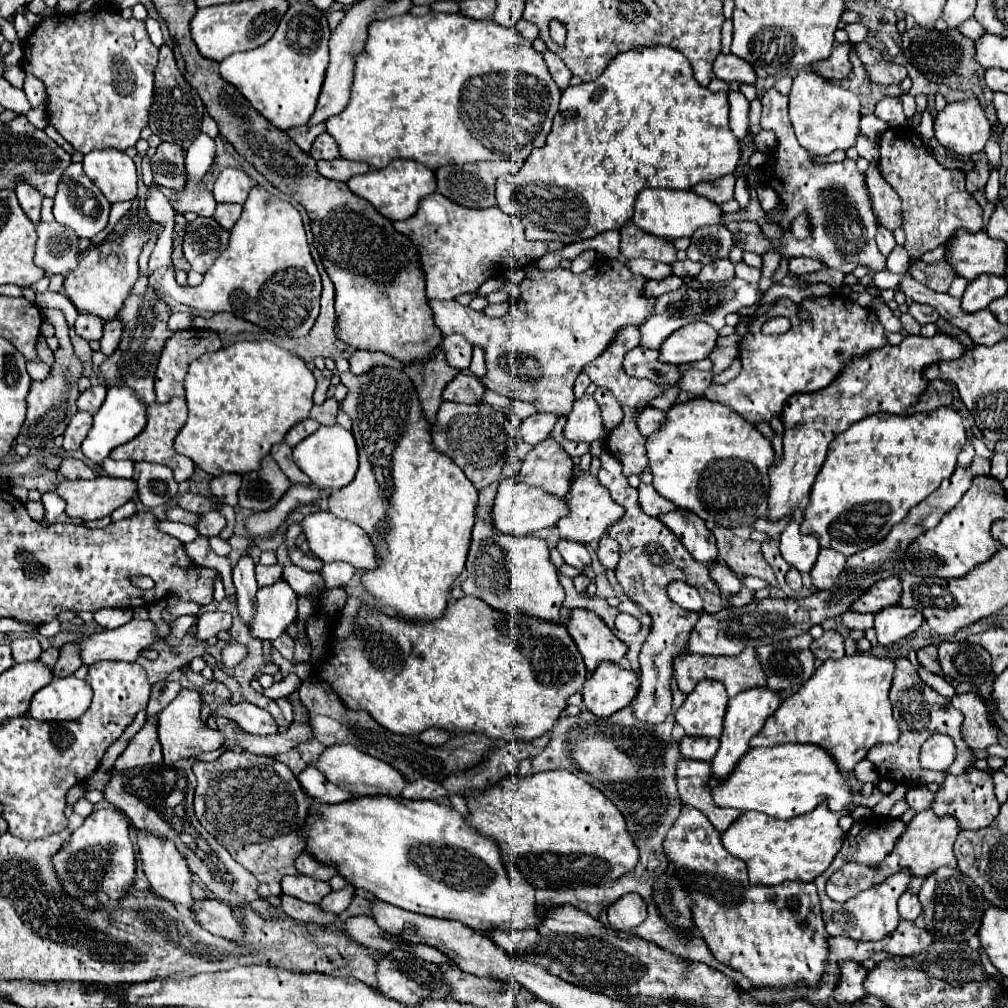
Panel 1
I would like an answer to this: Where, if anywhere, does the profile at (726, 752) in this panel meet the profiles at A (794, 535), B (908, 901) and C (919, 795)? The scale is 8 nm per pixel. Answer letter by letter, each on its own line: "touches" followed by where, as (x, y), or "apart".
A: apart
B: apart
C: apart

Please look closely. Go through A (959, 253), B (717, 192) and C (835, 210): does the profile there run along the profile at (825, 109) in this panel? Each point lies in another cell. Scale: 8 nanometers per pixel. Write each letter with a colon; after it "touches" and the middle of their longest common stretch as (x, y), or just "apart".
A: apart
B: apart
C: touches (793, 129)

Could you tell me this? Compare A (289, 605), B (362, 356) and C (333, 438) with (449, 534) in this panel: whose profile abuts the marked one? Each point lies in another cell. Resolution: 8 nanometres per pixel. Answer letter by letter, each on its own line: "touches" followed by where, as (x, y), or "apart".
A: apart
B: touches (373, 367)
C: touches (357, 460)

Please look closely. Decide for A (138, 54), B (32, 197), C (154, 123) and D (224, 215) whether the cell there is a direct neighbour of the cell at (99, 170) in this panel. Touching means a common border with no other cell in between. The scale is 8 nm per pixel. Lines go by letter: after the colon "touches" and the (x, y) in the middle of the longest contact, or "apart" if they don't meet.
A: touches (104, 148)
B: apart
C: apart
D: apart

